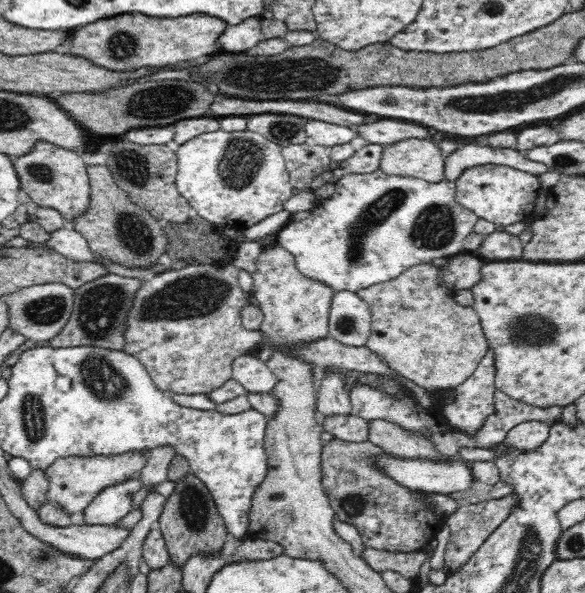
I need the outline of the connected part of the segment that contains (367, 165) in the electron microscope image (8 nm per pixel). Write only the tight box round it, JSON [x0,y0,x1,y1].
[329,144,383,184]

